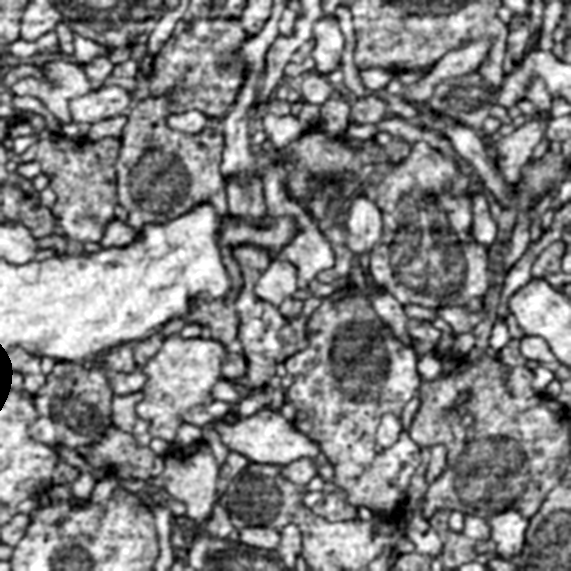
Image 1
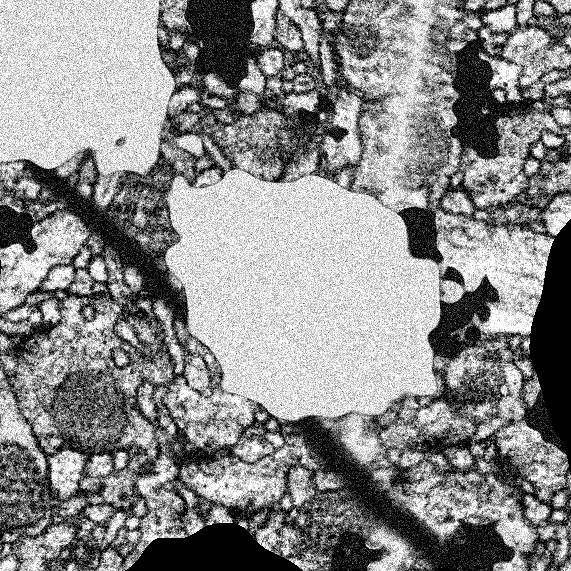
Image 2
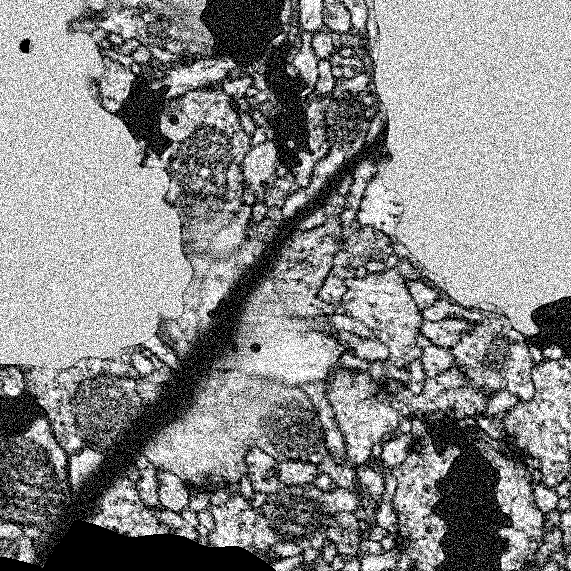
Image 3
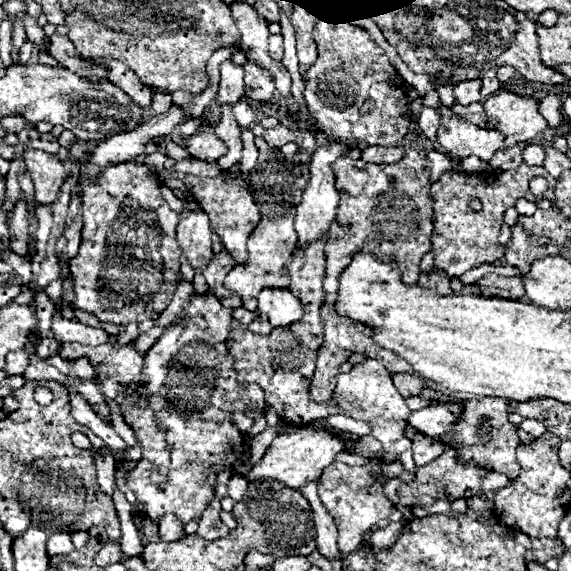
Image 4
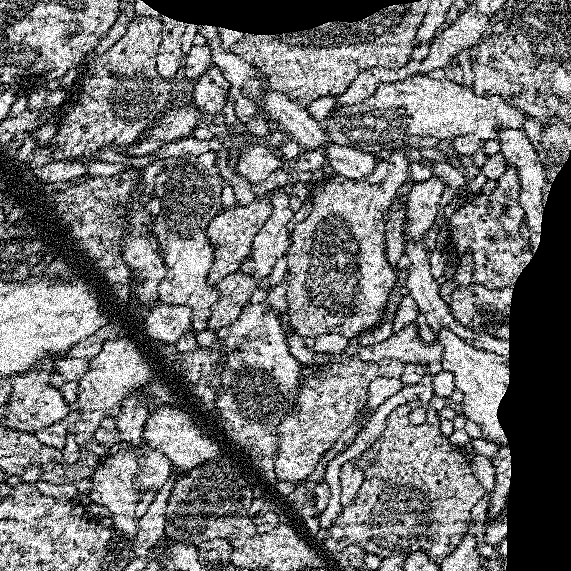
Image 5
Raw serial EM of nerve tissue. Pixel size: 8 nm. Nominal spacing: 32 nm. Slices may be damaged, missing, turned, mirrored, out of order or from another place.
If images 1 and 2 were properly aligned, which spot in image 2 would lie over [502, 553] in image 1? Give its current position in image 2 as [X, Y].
[70, 491]

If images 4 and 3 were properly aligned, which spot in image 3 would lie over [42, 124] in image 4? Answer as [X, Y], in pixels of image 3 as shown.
[113, 34]

